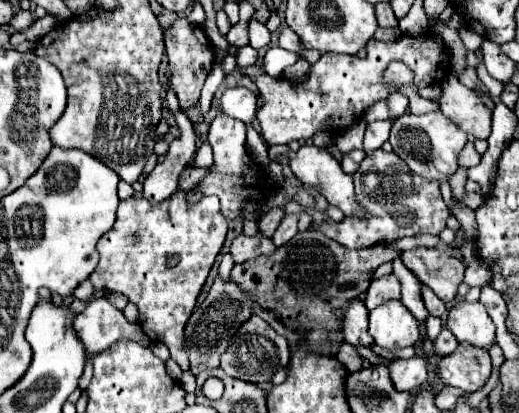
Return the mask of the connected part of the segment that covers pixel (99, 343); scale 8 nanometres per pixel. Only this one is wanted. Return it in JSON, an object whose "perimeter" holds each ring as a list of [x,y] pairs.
{"perimeter":[[[104,296],[86,304],[84,312],[74,318],[74,330],[84,344],[86,354],[98,354],[108,350],[118,340],[134,340],[148,346],[150,338],[138,324],[126,320],[122,310],[112,306]]]}

